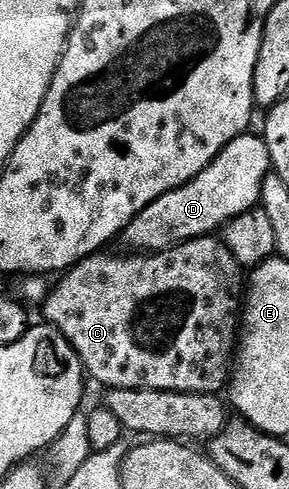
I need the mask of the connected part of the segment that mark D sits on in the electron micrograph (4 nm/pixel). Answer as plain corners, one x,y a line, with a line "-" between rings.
255,132
244,133
238,139
234,139
225,147
190,183
154,199
154,203
146,206
141,213
137,213
135,219
129,223
122,234
122,241
129,245
129,250
135,251
140,255
149,253
165,253
168,249
173,249
176,245
181,245
183,241
193,241
199,237
206,237
223,230
224,224
246,211
257,208
260,204
262,187
264,180
273,172
270,151
266,147
263,136
254,135

